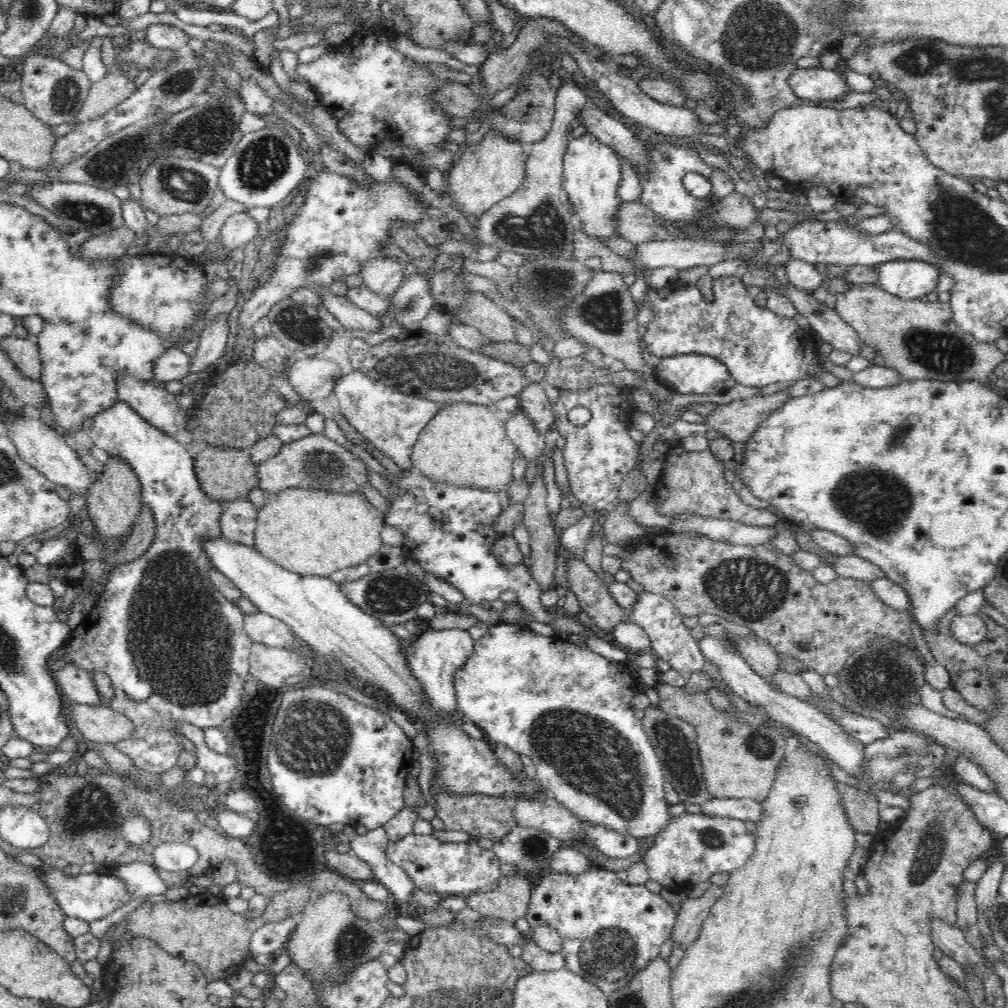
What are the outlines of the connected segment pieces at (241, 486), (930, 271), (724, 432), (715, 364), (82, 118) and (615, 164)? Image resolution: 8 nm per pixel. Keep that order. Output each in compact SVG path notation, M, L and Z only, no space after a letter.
M208 445L197 456L194 456L194 459L200 487L206 493L206 497L212 501L225 504L236 499L244 499L253 488L259 486L259 480L256 477L257 465L250 457L250 448L226 449L226 447Z
M892 260L875 265L880 289L905 300L934 298L939 270L916 260Z
M788 394L772 396L755 395L745 400L736 400L716 406L710 414L704 416L704 426L715 430L722 438L734 442L746 442L756 426L766 420L772 412L789 402Z
M698 353L661 358L654 368L654 376L682 395L725 393L725 382L731 378L724 363Z
M121 69L110 71L100 82L91 83L80 112L70 122L76 126L104 116L134 92L134 85Z
M586 132L576 139L570 139L566 144L562 164L562 180L564 194L573 206L576 216L581 220L581 229L592 238L608 238L616 235L614 229L614 216L620 204L616 195L616 186L620 182L620 160L616 151L600 142L594 135Z

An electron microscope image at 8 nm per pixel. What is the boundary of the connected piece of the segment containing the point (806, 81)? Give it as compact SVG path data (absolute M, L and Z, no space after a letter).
M822 67L792 70L788 74L788 85L802 100L836 100L849 93L840 73Z

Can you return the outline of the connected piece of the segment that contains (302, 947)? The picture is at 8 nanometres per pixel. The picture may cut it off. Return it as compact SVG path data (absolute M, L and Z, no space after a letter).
M331 892L316 900L311 900L306 905L306 908L297 919L297 926L286 944L286 955L288 955L290 964L298 966L302 970L304 979L310 981L320 994L321 986L324 983L332 983L332 985L345 983L360 965L376 959L382 952L389 952L391 944L398 943L406 948L406 946L409 946L411 939L412 936L398 927L382 928L370 920L363 924L360 923L358 916L351 909L348 896L344 893Z

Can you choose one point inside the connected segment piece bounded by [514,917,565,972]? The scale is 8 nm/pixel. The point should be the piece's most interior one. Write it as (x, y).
(539, 960)

